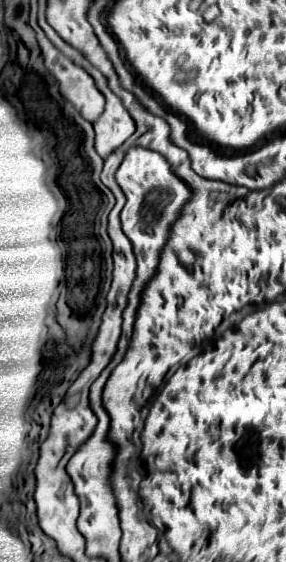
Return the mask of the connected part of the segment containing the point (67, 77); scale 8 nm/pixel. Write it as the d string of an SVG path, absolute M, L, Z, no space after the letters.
M41 28L37 30L37 40L43 50L45 66L47 70L57 78L61 94L67 98L67 102L73 104L73 108L89 122L101 116L101 110L105 108L105 96L97 90L95 80L77 64L73 64L69 58L65 58L45 36Z

